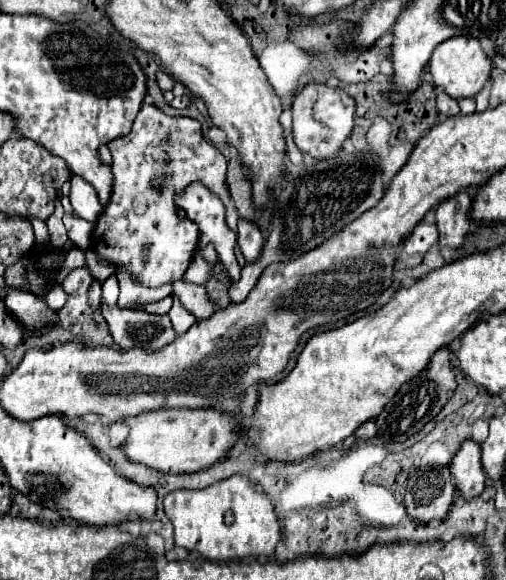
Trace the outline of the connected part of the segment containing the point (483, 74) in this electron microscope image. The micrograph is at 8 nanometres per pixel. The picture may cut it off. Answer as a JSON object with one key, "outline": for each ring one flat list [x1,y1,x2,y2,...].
{"outline":[[452,37,450,41,444,41,438,45,430,57,428,69,432,73,432,79,436,85,440,85,450,97,462,99,462,97,474,97,484,83,490,79,490,59,486,51,480,47,478,39,472,37]]}

